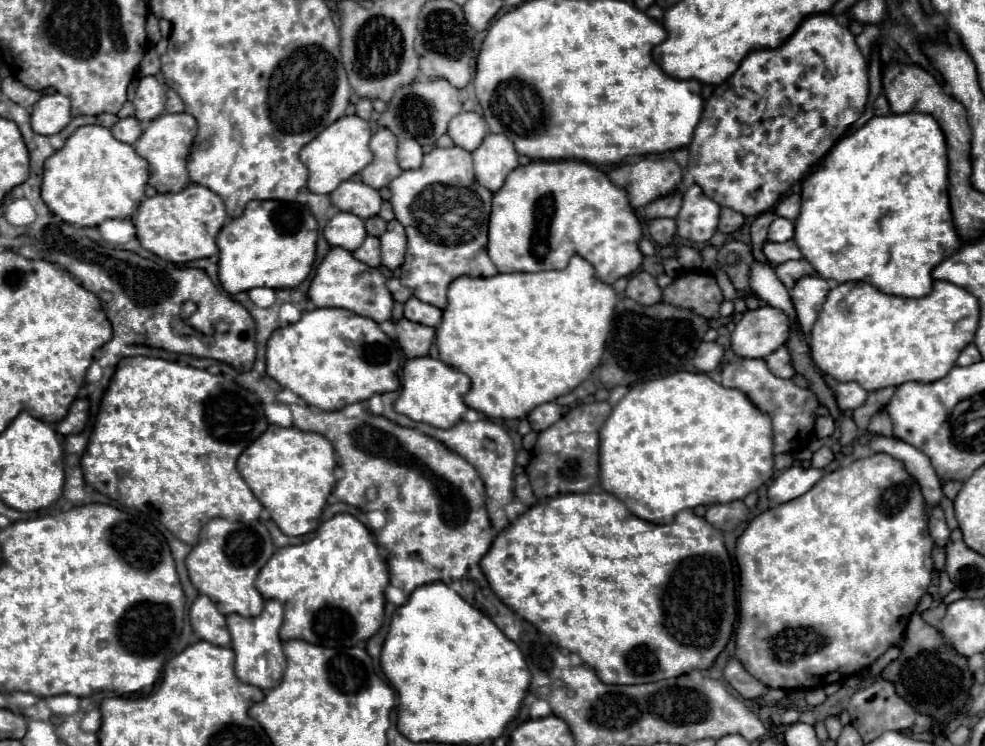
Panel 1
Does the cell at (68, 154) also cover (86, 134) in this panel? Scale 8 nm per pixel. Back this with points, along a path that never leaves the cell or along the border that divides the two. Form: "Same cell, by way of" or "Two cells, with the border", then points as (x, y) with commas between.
Same cell, by way of (76, 147)

